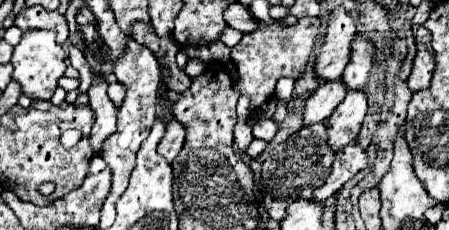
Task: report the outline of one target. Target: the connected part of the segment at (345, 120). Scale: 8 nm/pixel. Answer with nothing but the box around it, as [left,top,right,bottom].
[327,89,367,153]

